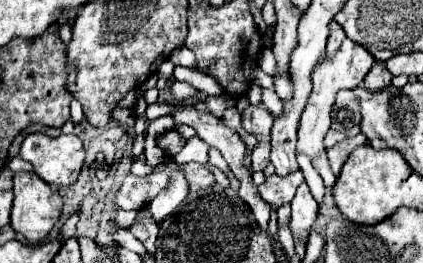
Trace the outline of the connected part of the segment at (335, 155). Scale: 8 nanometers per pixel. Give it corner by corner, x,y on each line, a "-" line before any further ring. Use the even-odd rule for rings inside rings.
357,134
355,138
347,138
347,140
343,140
343,142
335,144
333,148
329,148
329,150
327,150
329,166
331,166
331,170
333,170
333,174
335,174
335,176
339,176
341,166
345,164
347,156
349,156
357,146
361,146
361,144
367,144
367,138
365,138
363,134

